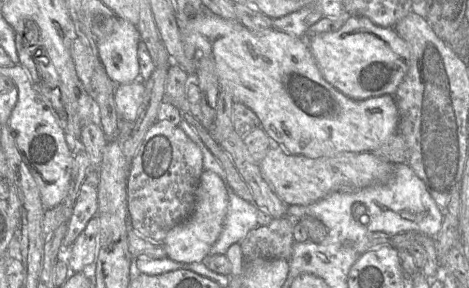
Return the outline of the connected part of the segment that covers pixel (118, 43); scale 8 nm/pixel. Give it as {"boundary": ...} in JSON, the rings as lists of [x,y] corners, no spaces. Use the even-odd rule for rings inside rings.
{"boundary":[[[119,18],[112,34],[98,44],[98,55],[109,78],[118,86],[140,80],[137,25]]]}

